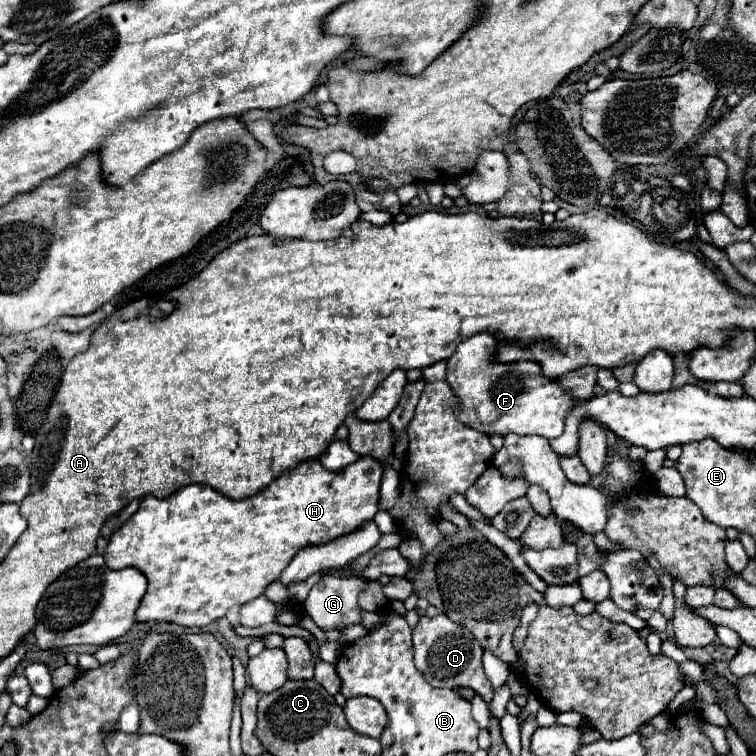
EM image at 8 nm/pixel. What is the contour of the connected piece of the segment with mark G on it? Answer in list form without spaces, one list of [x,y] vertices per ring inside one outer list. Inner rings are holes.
[[[324,576],[320,578],[320,582],[314,584],[314,588],[310,590],[308,598],[304,600],[302,612],[308,614],[318,628],[326,630],[344,630],[352,624],[360,624],[362,618],[362,610],[358,606],[358,596],[368,588],[368,580],[364,580],[362,576],[352,576],[352,578],[336,578],[336,576]]]

